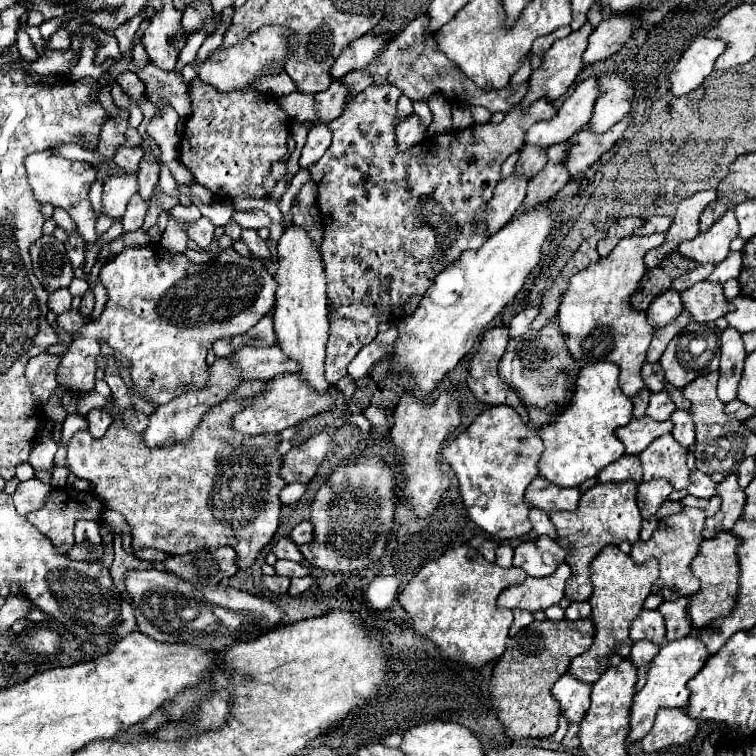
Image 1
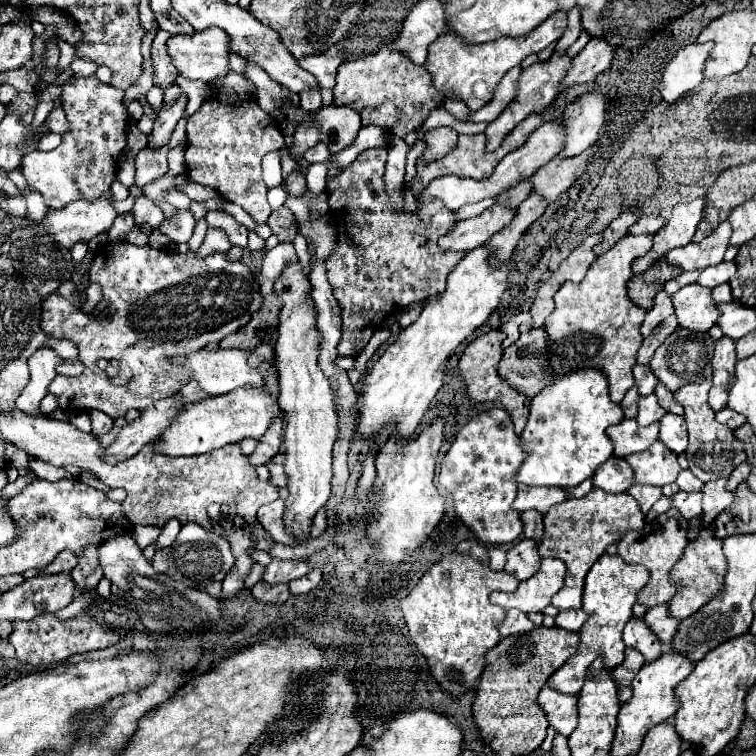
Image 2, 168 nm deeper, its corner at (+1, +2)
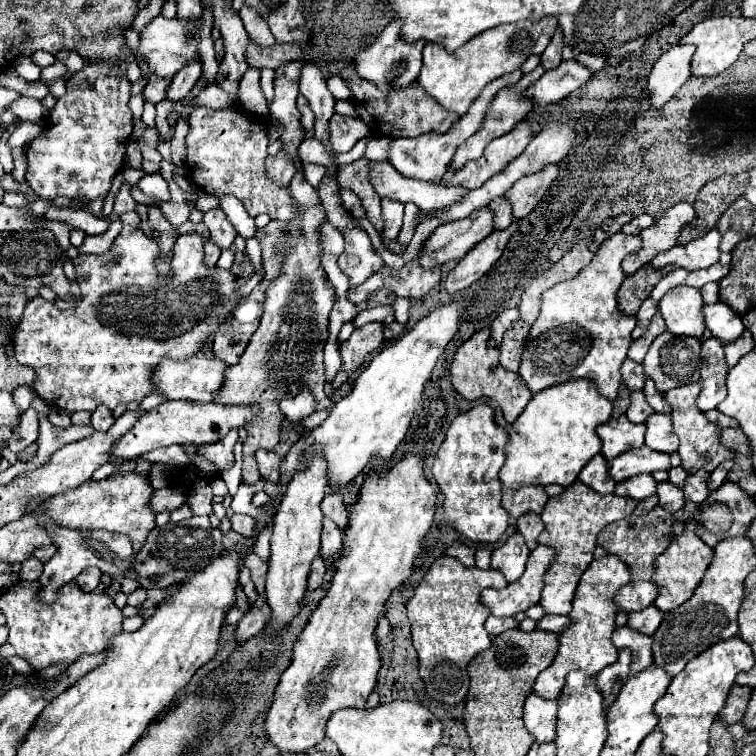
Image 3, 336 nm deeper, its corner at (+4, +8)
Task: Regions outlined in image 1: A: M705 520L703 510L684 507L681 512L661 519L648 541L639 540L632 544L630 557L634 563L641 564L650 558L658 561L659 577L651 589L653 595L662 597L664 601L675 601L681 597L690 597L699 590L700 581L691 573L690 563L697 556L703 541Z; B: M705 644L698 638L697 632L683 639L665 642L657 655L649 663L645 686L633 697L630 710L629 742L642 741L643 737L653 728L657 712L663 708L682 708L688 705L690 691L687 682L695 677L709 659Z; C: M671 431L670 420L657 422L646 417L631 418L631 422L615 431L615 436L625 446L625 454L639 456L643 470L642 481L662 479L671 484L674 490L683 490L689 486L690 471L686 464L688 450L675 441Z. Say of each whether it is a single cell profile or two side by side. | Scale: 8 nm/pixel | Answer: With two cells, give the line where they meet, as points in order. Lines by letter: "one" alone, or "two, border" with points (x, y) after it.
A: one
B: one
C: two, border (669, 434), (657, 436), (637, 455)

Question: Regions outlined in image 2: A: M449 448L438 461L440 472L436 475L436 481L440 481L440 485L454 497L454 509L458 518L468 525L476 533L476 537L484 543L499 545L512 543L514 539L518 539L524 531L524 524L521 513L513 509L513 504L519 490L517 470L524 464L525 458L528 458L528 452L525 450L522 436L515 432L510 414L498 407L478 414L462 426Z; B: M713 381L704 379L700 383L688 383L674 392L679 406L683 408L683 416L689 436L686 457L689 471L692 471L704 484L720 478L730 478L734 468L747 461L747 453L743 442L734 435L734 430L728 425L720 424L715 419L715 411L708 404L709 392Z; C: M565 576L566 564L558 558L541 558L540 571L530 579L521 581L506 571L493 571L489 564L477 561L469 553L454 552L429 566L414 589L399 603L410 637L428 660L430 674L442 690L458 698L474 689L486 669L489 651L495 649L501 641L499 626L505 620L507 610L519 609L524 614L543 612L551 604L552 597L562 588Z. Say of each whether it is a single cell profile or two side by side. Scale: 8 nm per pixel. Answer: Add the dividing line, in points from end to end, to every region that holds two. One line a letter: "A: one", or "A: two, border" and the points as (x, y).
A: one
B: one
C: two, border (521, 581), (513, 591), (495, 591), (488, 597), (493, 603), (506, 610)

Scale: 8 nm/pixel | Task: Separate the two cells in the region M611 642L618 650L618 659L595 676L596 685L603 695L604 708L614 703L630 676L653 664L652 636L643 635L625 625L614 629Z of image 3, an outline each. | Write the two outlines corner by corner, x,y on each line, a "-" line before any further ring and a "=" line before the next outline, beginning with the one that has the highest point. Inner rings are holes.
625,625
614,629
611,642
616,650
630,650
632,656
632,663
629,666
630,676
635,676
652,666
652,636
643,635
=
618,650
617,661
602,669
595,676
596,685
603,695
604,708
609,708
614,703
621,687
630,679
629,666
631,666
631,663
630,650

